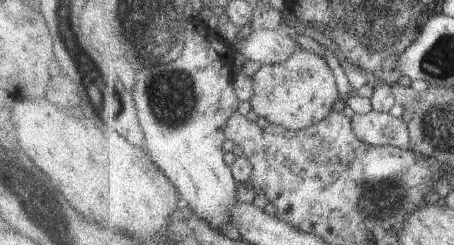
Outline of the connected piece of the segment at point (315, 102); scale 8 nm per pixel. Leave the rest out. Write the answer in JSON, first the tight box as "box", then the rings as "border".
{"box":[250,47,338,130],"border":[[[298,47],[285,62],[264,65],[251,76],[253,96],[250,99],[252,110],[258,117],[283,128],[299,130],[325,120],[338,100],[336,78],[323,56],[312,50]]]}

